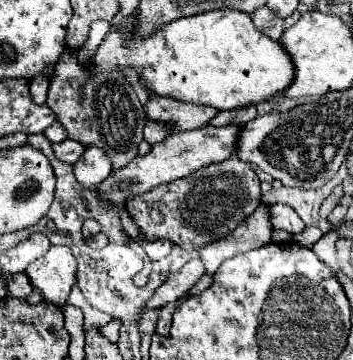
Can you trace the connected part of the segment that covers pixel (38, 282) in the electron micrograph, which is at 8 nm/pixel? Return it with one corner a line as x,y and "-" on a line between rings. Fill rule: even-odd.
51,246
49,252
27,266
31,286
43,294
47,302
65,306
71,286
75,284
77,260
67,246

